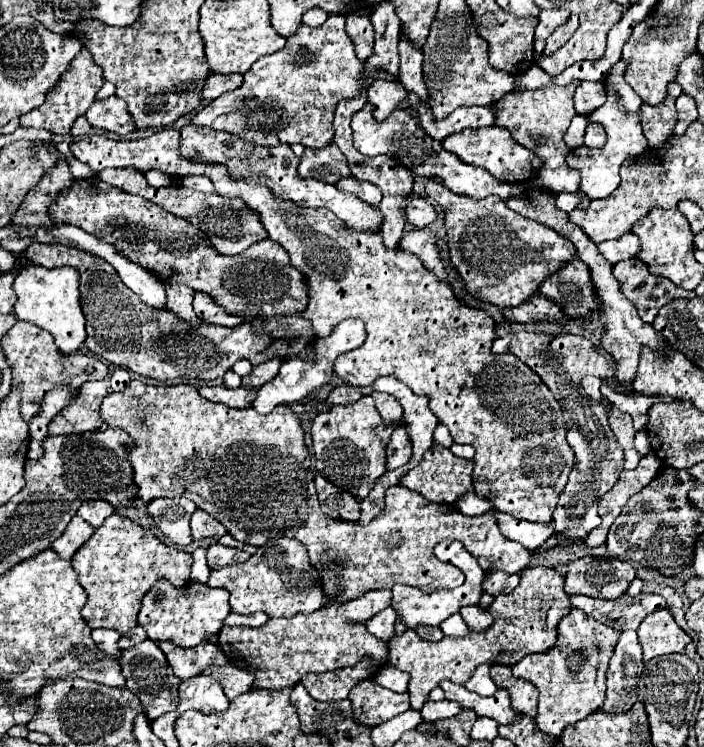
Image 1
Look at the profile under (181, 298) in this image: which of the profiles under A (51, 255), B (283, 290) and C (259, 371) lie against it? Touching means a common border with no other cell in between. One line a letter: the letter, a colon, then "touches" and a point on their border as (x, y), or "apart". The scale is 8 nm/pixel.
A: touches (182, 320)
B: touches (183, 283)
C: apart

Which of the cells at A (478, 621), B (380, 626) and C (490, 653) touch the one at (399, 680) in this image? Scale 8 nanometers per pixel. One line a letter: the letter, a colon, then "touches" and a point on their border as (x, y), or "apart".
A: apart
B: apart
C: touches (401, 671)

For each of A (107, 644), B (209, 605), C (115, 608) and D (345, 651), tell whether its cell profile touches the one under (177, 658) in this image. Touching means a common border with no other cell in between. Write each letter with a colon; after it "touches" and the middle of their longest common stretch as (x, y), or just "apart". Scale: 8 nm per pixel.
A: apart
B: touches (181, 646)
C: apart
D: touches (223, 653)

